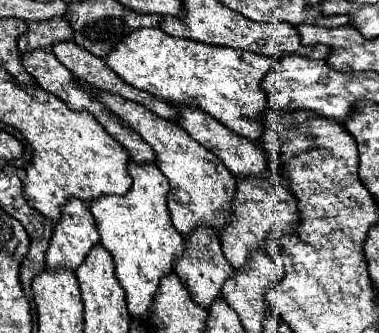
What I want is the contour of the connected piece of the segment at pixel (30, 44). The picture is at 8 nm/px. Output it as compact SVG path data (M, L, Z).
M57 17L55 21L29 23L25 35L19 37L19 51L31 53L35 49L49 49L55 43L73 39L73 29L65 17Z

